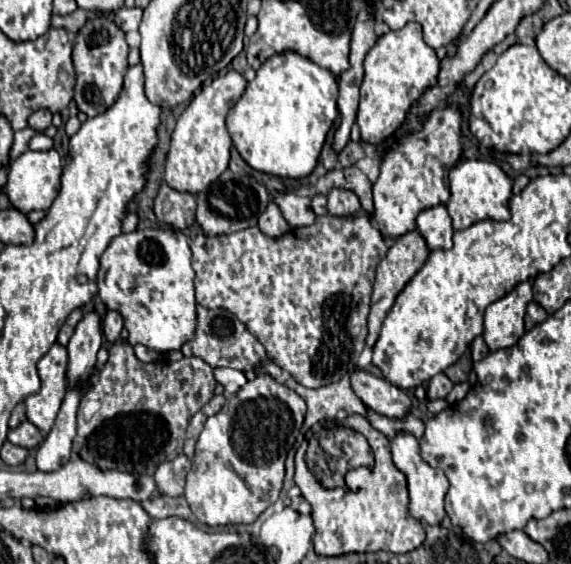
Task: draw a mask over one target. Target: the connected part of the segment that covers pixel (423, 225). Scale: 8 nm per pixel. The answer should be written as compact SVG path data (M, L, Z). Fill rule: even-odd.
M434 206L434 208L428 208L426 212L420 212L416 222L418 222L418 232L424 236L430 250L436 250L436 248L448 250L452 246L454 230L452 230L452 218L446 206Z

